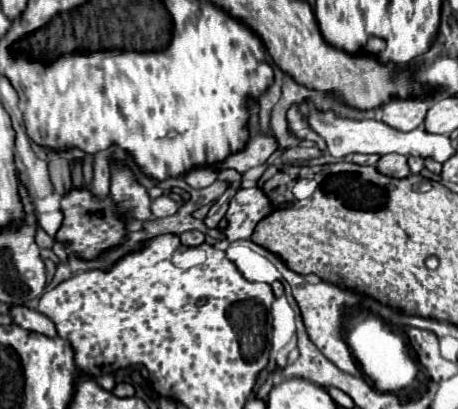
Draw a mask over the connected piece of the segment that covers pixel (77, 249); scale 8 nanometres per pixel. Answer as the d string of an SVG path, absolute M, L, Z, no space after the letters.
M89 188L85 190L71 190L63 202L61 210L65 214L63 226L57 232L57 240L65 244L71 252L83 256L83 258L95 258L99 252L107 250L109 246L115 246L125 240L125 222L117 216L115 206L111 204L111 198L97 200L91 196Z

